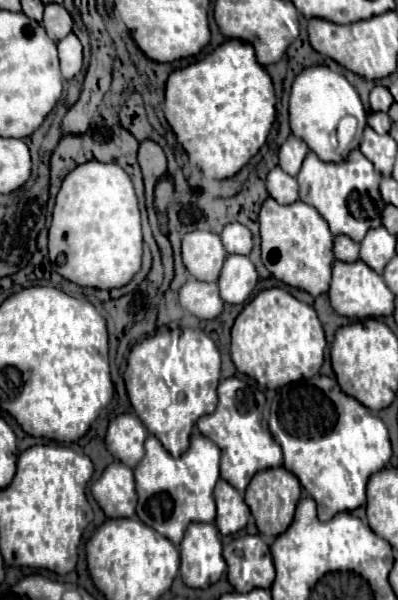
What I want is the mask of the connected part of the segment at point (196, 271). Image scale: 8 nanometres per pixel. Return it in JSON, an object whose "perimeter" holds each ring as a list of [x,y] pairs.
{"perimeter":[[[187,232],[183,236],[183,264],[197,278],[217,282],[227,252],[213,232]]]}

